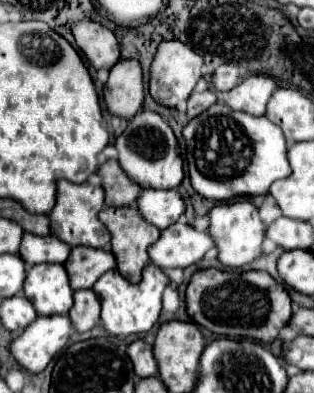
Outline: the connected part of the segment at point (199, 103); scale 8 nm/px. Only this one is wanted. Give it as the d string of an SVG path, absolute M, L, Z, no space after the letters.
M205 90L205 92L193 92L191 98L187 100L187 118L195 118L201 112L205 112L209 106L213 106L217 102L217 94L213 90Z

